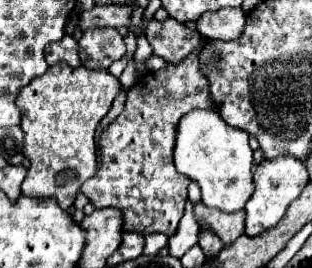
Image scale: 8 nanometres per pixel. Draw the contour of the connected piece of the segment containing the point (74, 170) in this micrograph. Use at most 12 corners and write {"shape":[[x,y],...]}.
{"shape":[[51,66],[21,88],[23,196],[69,212],[121,82]]}

